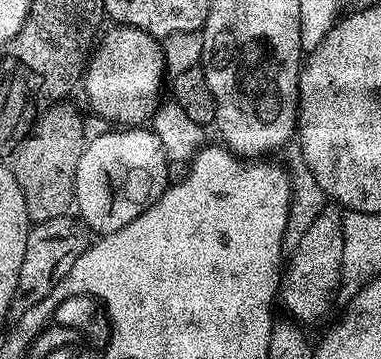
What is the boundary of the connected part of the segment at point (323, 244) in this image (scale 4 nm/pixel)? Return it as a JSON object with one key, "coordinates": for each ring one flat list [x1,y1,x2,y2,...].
{"coordinates":[[326,207,301,239,297,252,288,260,279,290,281,304,303,325,323,318,336,300,342,279,344,247,340,212]]}

